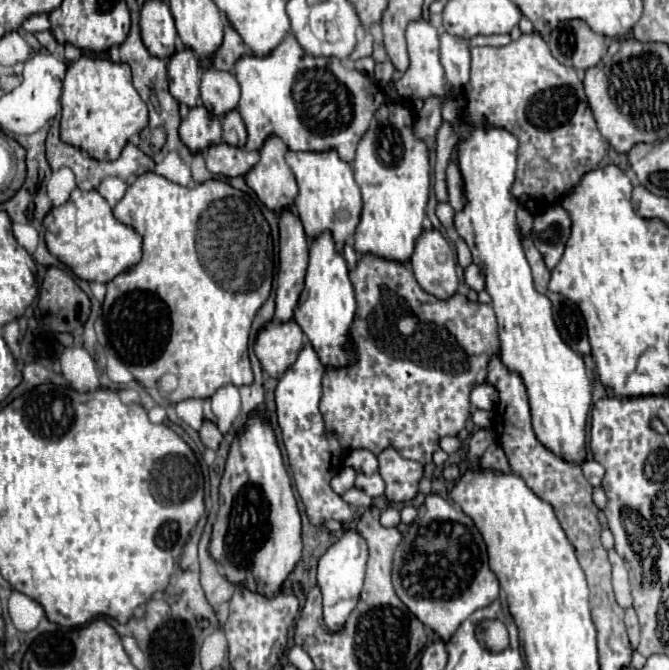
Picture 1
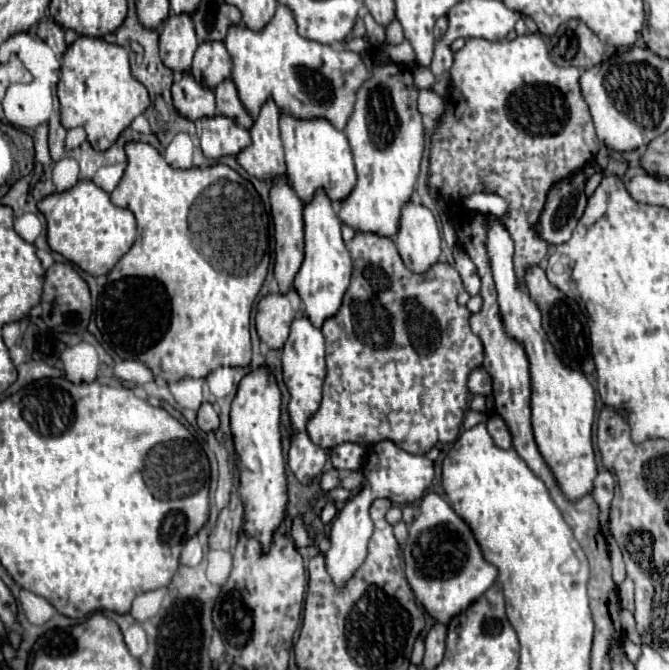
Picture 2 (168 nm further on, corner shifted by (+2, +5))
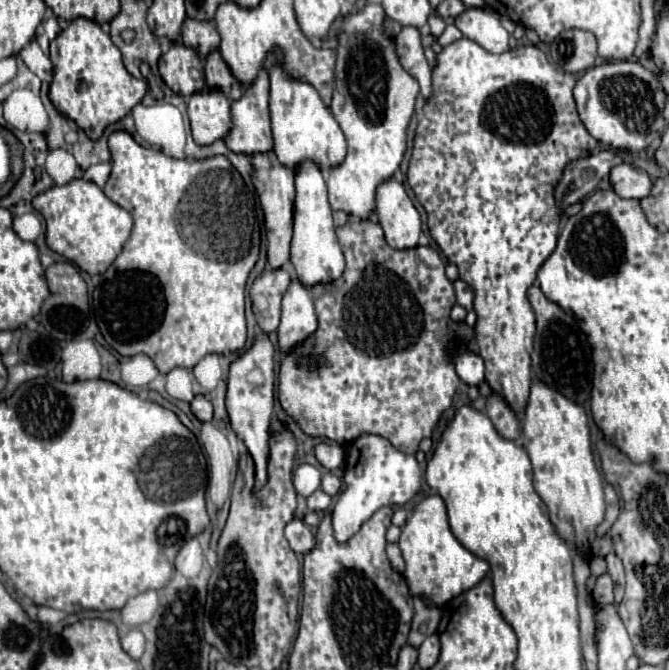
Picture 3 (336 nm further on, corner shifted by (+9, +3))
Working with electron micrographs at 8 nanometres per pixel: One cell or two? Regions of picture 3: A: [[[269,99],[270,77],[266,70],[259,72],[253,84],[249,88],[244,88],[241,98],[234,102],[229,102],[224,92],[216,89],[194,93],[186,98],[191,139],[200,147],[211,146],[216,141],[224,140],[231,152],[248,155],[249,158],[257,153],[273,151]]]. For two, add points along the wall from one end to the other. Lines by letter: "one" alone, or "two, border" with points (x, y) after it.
A: two, border (231, 102), (229, 114), (232, 117), (232, 127), (224, 139)

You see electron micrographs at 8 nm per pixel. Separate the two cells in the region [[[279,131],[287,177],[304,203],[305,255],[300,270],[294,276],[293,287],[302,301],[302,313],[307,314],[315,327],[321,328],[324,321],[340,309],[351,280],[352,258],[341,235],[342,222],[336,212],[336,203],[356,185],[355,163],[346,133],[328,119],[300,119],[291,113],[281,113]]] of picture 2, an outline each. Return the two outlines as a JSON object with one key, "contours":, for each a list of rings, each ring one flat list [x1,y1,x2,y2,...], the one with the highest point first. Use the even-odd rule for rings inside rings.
{"contours":[[[281,113,279,131,287,177,304,204,318,188,324,188,333,203,340,202,341,198,352,191,357,176,350,142,344,130,338,129,323,117,300,119,293,117,291,113]],[[324,188,316,189,313,197,304,204,304,260,294,276,293,287,303,304,303,314,307,314,315,327,321,328,328,317,340,309,345,289,348,289,352,273,352,258,341,235,341,219,336,212,336,203,330,200]]]}

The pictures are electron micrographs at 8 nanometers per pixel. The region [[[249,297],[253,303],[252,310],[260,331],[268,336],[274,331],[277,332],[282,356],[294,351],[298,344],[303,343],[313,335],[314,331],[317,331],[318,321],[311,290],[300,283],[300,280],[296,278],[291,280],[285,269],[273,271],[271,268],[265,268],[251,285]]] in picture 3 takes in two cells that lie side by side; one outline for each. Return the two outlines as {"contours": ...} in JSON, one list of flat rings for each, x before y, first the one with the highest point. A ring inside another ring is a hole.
{"contours":[[[267,267,250,287,249,297,256,323,268,336,279,328,283,296,291,281,285,269,273,271]],[[295,278,283,296,280,325,276,331,282,356,294,351,298,344,313,335,317,326,311,290]]]}

